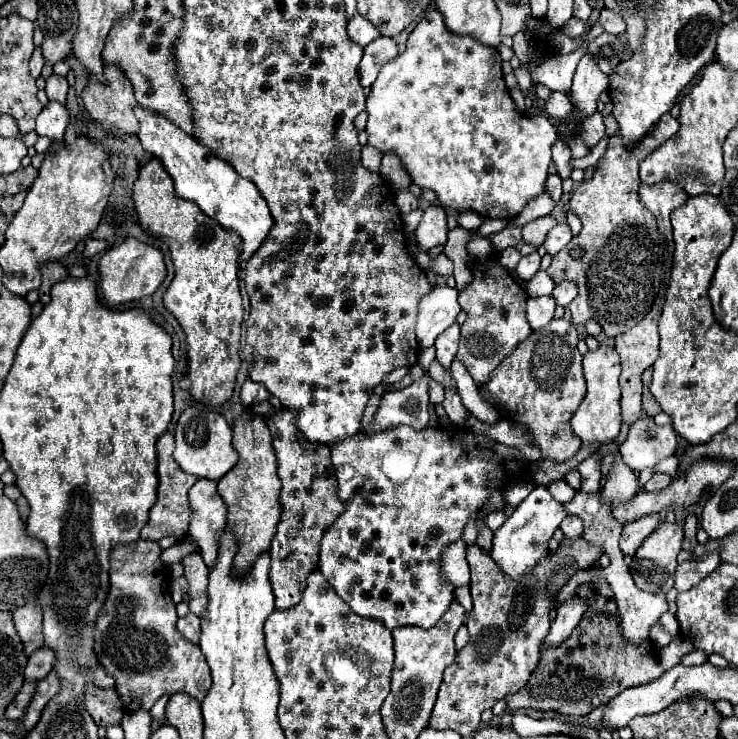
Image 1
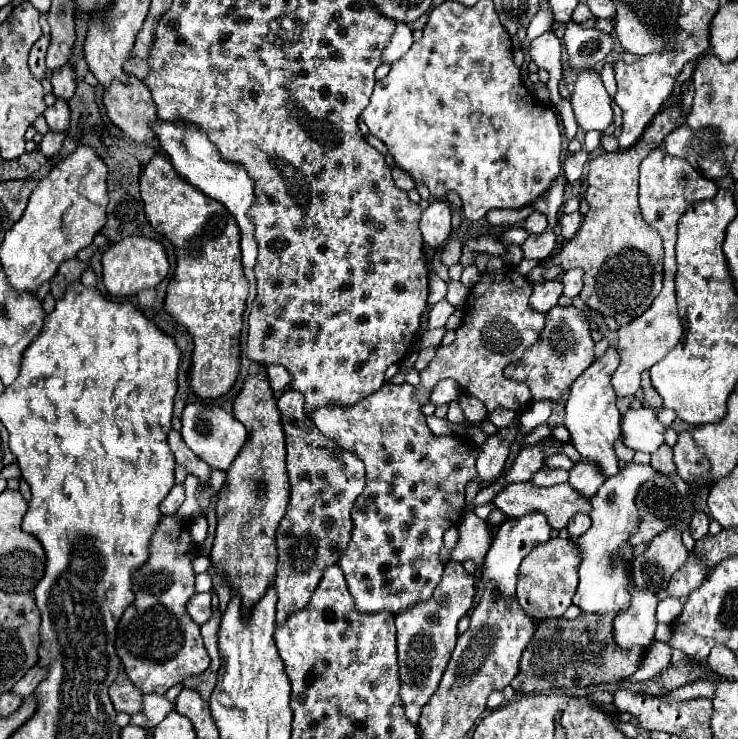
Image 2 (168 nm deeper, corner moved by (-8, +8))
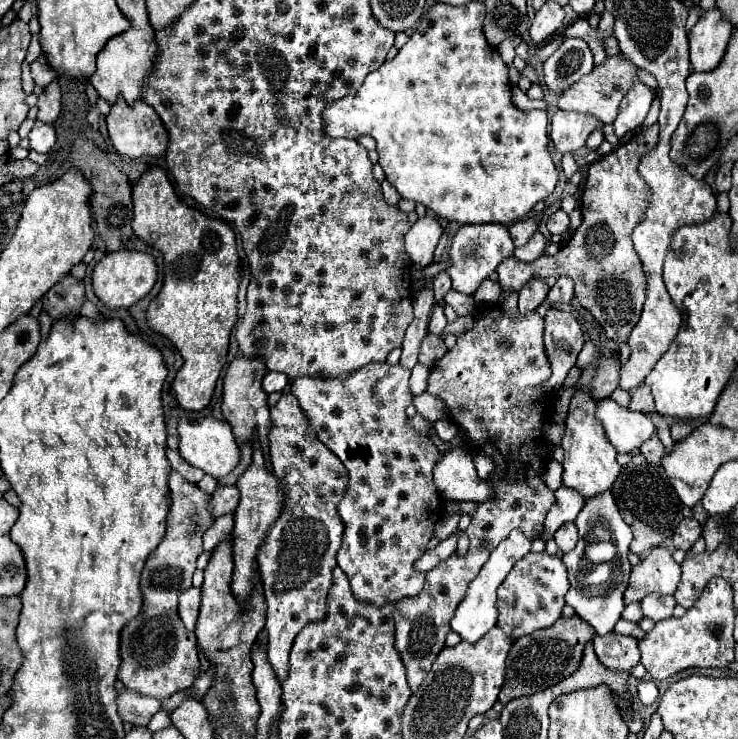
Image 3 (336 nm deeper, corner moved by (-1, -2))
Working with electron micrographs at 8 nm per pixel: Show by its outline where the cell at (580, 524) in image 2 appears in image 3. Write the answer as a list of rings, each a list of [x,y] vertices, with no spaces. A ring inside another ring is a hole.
[[[567,522],[565,526],[561,526],[561,530],[557,530],[553,540],[557,542],[561,552],[573,550],[575,544],[577,544],[577,526],[575,526],[575,522]]]

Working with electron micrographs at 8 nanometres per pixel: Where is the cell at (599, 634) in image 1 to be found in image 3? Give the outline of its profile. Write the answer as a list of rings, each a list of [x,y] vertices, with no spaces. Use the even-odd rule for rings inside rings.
[[[579,616],[559,618],[551,628],[537,630],[533,634],[517,638],[507,656],[507,676],[499,700],[507,704],[513,698],[535,694],[537,690],[555,686],[555,682],[561,682],[563,678],[571,676],[581,666],[583,650],[593,638],[595,638],[593,626],[589,626]]]

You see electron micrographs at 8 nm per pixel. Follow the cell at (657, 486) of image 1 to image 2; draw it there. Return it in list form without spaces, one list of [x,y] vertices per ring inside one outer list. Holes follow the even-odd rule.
[[[662,444],[654,454],[652,454],[652,468],[658,470],[658,472],[664,472],[664,474],[674,474],[676,472],[676,466],[674,466],[674,460],[672,460],[672,448],[668,444]]]

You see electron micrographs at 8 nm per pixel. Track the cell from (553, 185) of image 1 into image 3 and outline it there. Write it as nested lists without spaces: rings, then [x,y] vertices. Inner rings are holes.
[[[537,232],[525,245],[515,248],[515,256],[521,262],[533,262],[533,260],[537,260],[543,254],[546,244],[547,240],[545,237],[540,232]]]

